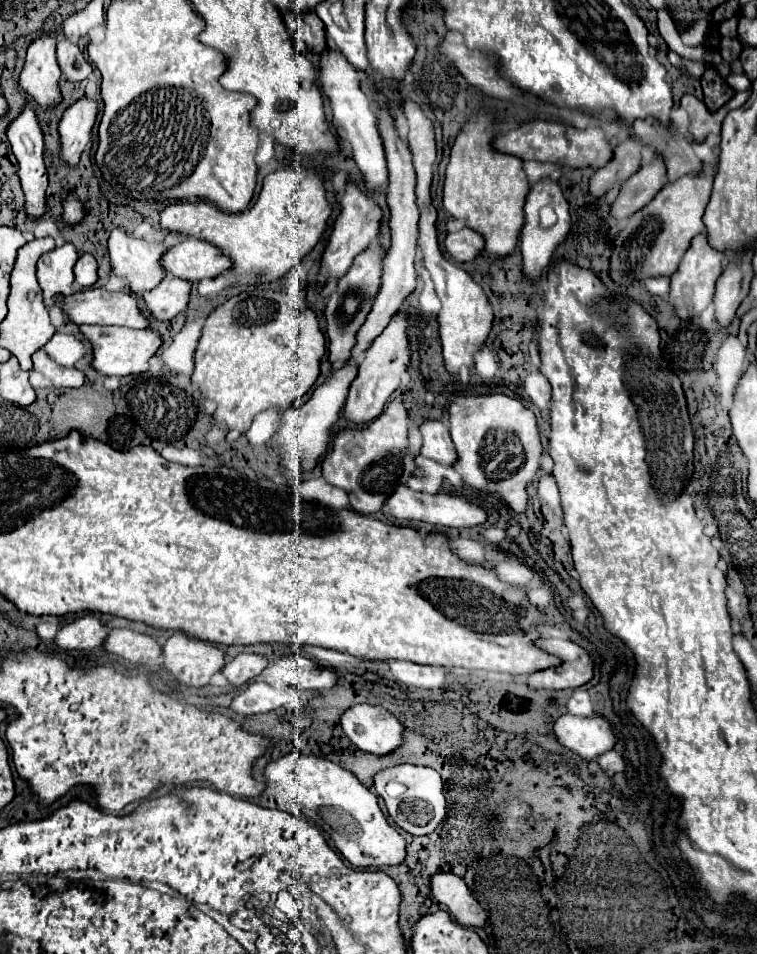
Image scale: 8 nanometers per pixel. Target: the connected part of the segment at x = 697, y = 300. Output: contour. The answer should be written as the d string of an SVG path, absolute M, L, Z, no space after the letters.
M696 235L692 239L688 251L684 253L684 257L680 261L678 271L670 277L668 301L674 307L680 321L692 321L694 317L698 317L708 307L708 303L712 301L712 295L714 295L714 283L722 273L722 261L724 261L724 255L710 249L706 235Z

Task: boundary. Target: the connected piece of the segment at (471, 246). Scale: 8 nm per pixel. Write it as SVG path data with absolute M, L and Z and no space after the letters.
M468 227L460 231L448 231L444 237L444 249L456 263L474 259L482 249L482 243L484 243L482 237Z

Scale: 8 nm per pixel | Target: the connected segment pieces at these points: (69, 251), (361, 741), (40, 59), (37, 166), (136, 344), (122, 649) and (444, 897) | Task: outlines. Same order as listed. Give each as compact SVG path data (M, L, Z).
M64 243L48 253L44 253L38 261L38 283L44 291L44 303L48 309L54 305L54 295L74 293L74 273L72 267L78 261L76 247L72 243Z
M352 705L344 711L340 723L358 749L374 755L388 755L402 739L402 725L384 707Z
M58 27L50 37L40 37L32 41L18 79L20 91L24 91L30 99L34 99L34 103L42 111L48 111L62 101L58 89L60 67L54 55L56 41L60 37L62 37L62 27Z
M22 107L22 111L18 113L18 117L8 125L6 129L6 137L10 143L10 149L14 153L14 157L18 159L18 175L22 181L22 191L26 195L26 213L30 217L40 217L44 215L44 203L46 203L46 185L48 185L48 177L46 177L46 165L42 159L42 151L44 151L44 141L42 141L42 129L36 121L36 113L30 107Z
M78 325L80 333L92 343L92 367L102 375L140 375L148 371L148 359L156 353L162 337L154 331L136 331L128 327L100 327Z
M110 629L102 649L108 655L122 657L130 665L144 665L146 661L156 661L162 655L162 647L154 637L134 633L132 629Z
M436 873L430 877L430 891L438 903L446 905L454 919L468 927L482 927L486 911L468 891L462 877L454 873Z

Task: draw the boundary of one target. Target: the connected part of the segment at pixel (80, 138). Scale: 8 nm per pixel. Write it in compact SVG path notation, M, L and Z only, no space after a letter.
M82 97L72 107L68 107L58 123L60 135L60 155L68 167L76 167L84 145L90 141L90 131L96 121L96 103Z

